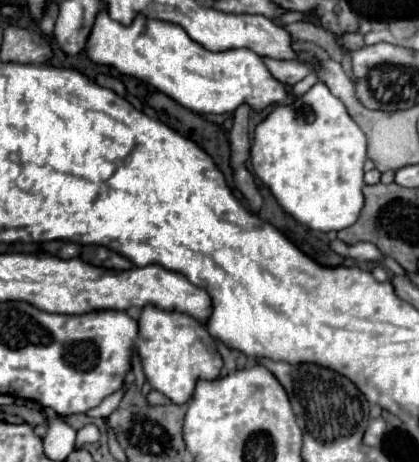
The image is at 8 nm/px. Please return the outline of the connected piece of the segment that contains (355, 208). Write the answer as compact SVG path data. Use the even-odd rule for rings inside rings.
M319 81L315 87L311 87L309 93L305 93L295 105L281 105L275 107L263 123L255 129L255 139L251 145L251 163L255 175L271 189L277 203L283 207L287 215L291 215L299 225L309 227L311 231L329 233L329 231L341 231L351 227L363 205L363 165L365 165L365 135L361 133L359 125L347 115L345 105L333 97L323 81ZM301 103L307 103L313 113L315 121L307 123L301 115Z

